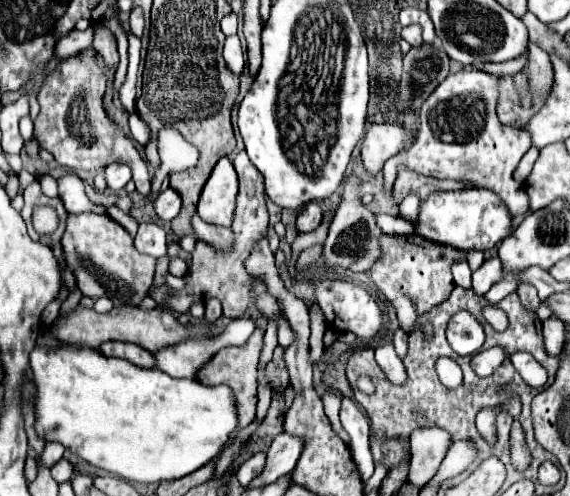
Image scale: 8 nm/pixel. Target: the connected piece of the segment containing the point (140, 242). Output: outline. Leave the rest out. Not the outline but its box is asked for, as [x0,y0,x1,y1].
[134,223,167,259]

